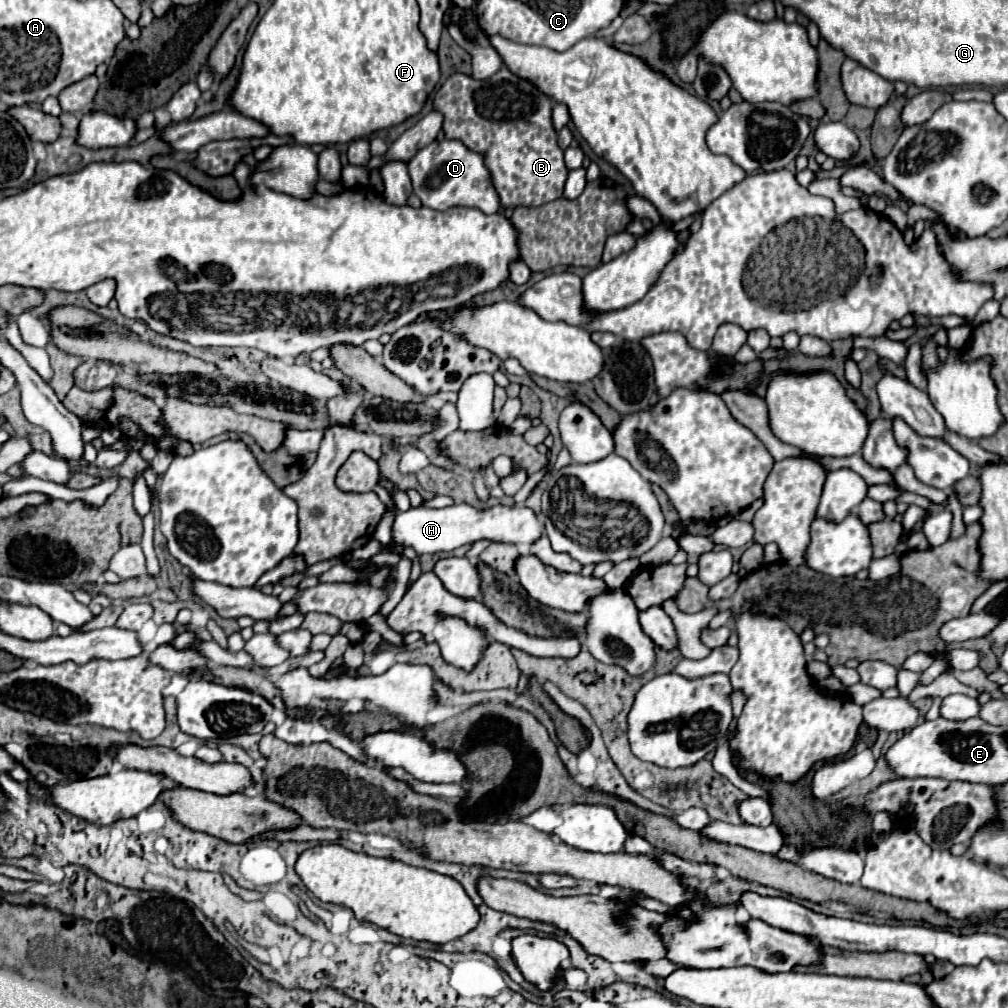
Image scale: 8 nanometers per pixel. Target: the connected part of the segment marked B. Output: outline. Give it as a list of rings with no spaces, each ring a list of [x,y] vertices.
[[[507,67],[485,81],[461,73],[451,75],[435,95],[435,109],[445,115],[445,135],[485,155],[503,207],[537,207],[563,197],[569,169],[555,141],[551,105],[553,101],[545,93],[529,81],[515,77]]]

